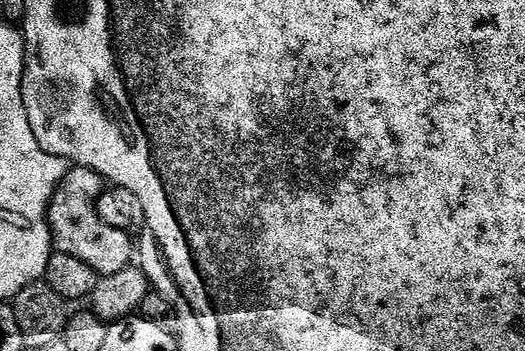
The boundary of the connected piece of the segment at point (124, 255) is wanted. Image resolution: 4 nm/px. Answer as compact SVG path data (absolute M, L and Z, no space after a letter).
M73 167L58 185L49 204L49 230L53 232L56 252L75 255L75 259L87 263L87 267L91 267L101 277L128 269L135 261L134 238L119 231L119 227L103 223L99 217L97 200L106 188L106 182L95 171Z

